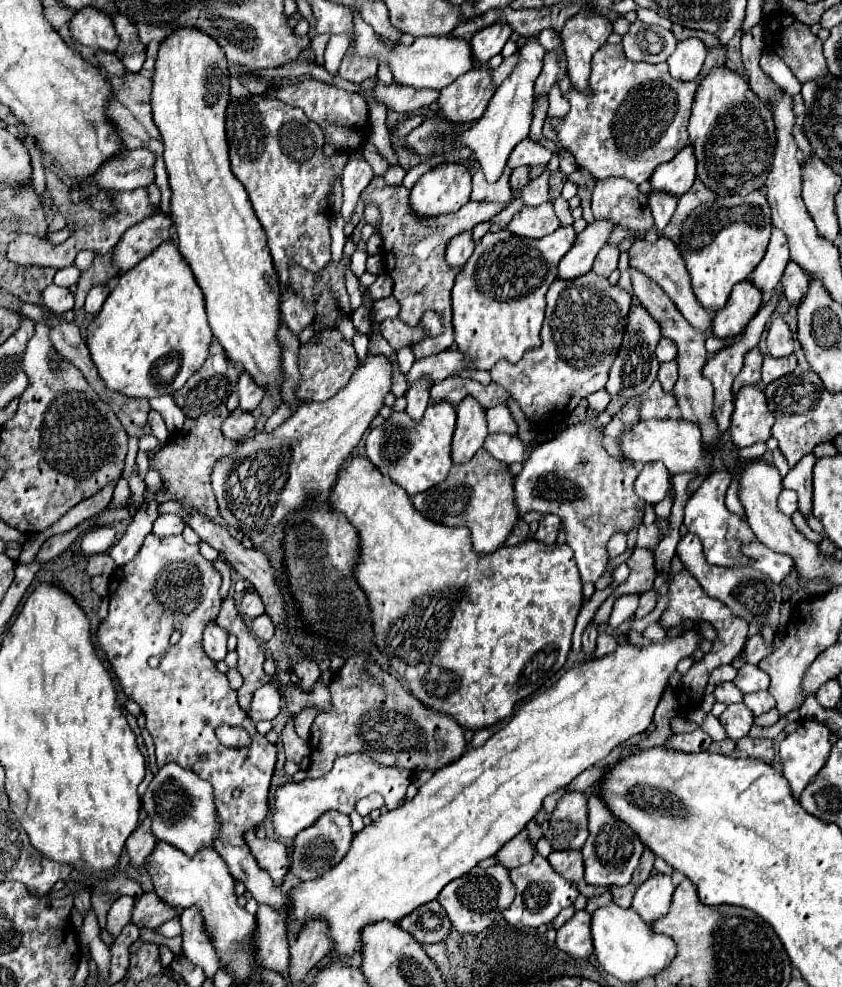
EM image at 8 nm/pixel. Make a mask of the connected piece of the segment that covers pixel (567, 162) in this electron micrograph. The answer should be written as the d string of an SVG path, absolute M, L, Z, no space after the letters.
M561 149L558 153L559 167L568 176L578 169L575 158L568 151Z

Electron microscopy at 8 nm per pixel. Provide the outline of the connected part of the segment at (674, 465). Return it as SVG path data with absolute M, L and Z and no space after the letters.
M641 420L633 426L633 430L621 434L619 444L623 456L633 462L647 464L661 460L671 474L683 474L683 472L693 472L697 476L711 474L711 458L701 442L701 430L697 424L687 420L647 420L647 422Z

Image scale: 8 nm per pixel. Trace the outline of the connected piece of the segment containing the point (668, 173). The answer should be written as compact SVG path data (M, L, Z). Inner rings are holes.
M685 146L671 162L659 166L651 176L651 192L665 192L683 196L695 180L695 156L693 146Z

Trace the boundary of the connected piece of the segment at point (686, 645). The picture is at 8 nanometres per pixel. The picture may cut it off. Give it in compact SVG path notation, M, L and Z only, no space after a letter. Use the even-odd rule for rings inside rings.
M693 628L679 636L665 636L665 640L651 642L651 646L621 644L611 654L571 666L551 688L527 700L519 712L515 712L483 746L465 752L459 760L437 770L431 780L419 788L413 800L407 800L397 810L381 814L355 834L349 852L333 870L327 870L321 878L299 882L287 890L289 906L285 914L289 940L295 940L307 922L323 920L327 922L327 934L333 942L333 950L327 956L331 960L351 958L363 950L363 926L379 920L397 924L417 906L435 900L443 886L467 874L481 860L495 856L505 842L519 834L541 810L545 796L567 786L585 768L605 758L615 746L645 732L653 722L653 712L661 702L677 662L693 656L693 652L701 646L701 640L703 636Z

